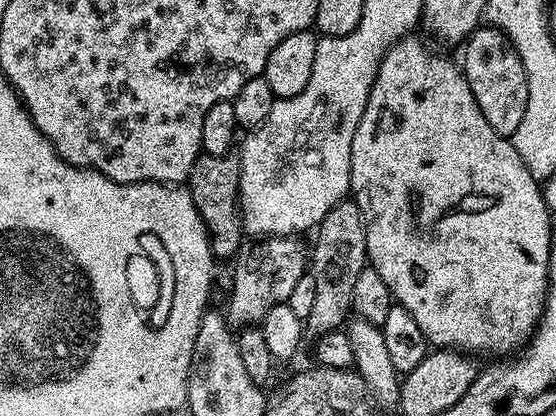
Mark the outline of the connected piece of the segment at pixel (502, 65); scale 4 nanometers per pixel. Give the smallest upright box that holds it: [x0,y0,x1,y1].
[464,24,528,136]

